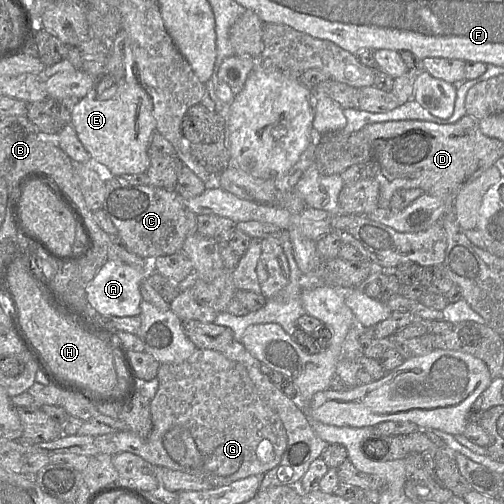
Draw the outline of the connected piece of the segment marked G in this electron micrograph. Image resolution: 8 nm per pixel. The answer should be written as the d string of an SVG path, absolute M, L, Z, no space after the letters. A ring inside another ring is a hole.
M197 348L195 352L185 361L178 364L164 363L159 365L157 372L158 390L150 400L150 414L152 419L152 431L147 438L142 438L132 431L118 431L94 437L94 443L100 453L115 455L121 452L133 453L154 466L161 466L172 470L178 470L210 485L211 488L228 485L234 481L254 476L263 475L277 466L287 448L287 434L283 423L275 410L273 410L258 394L246 367L240 363L226 358L221 352Z

